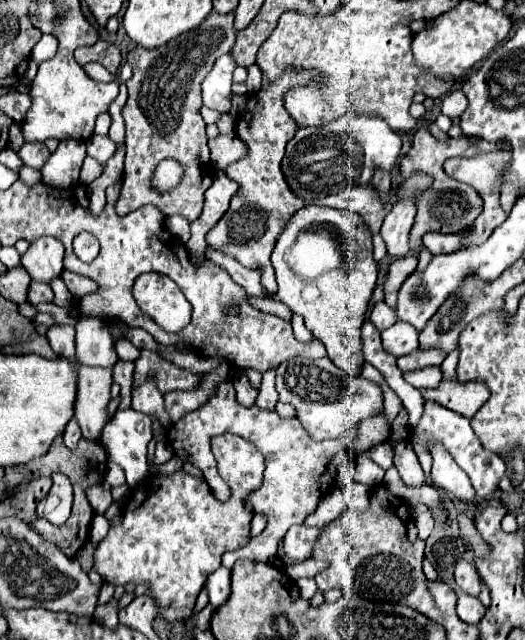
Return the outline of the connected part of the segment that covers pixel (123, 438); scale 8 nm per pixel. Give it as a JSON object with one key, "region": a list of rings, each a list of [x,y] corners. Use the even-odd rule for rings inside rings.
{"region":[[[132,408],[116,412],[106,422],[102,438],[104,438],[108,460],[116,462],[126,472],[128,488],[136,488],[136,484],[140,484],[150,474],[148,462],[146,462],[146,446],[152,440],[152,422],[150,422],[150,418],[146,414],[142,414],[142,412],[132,410]]]}

